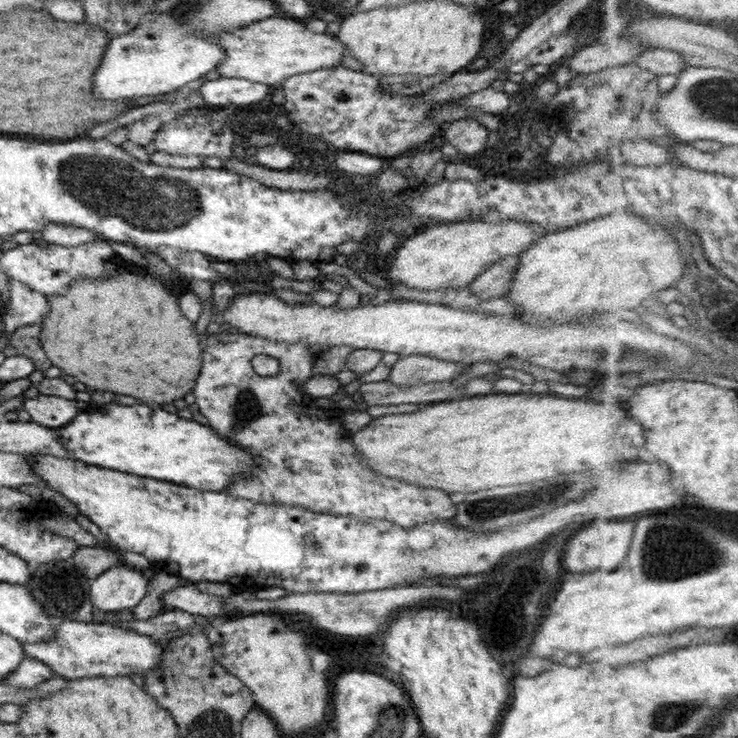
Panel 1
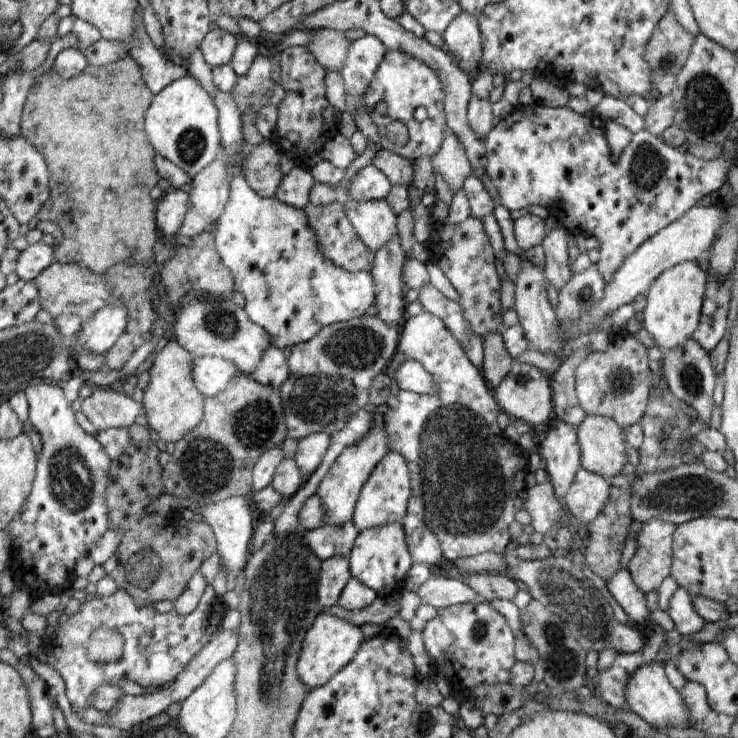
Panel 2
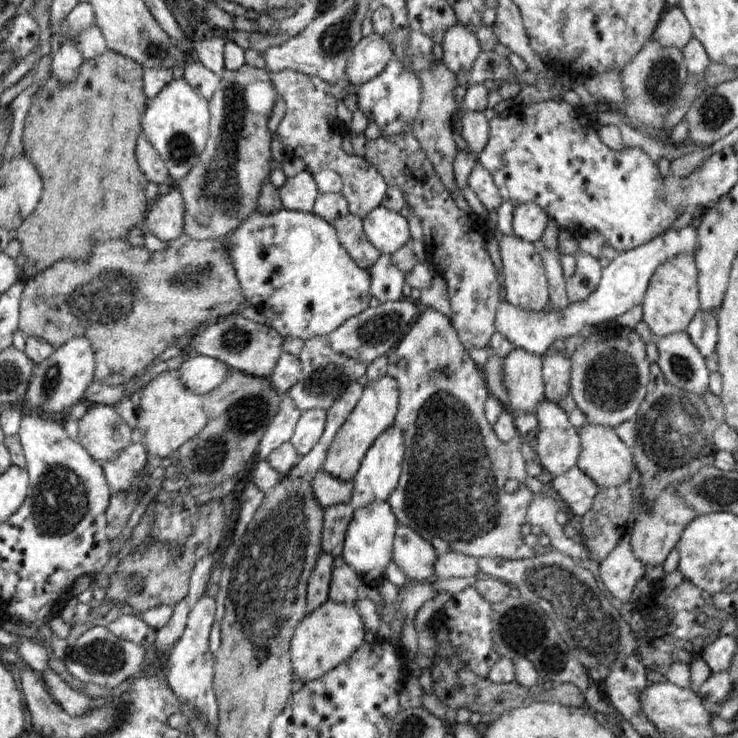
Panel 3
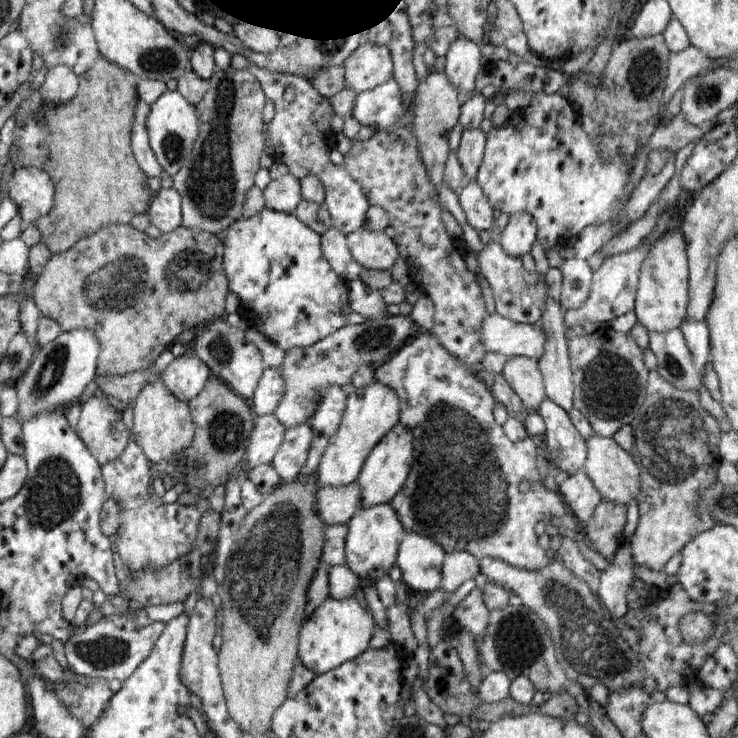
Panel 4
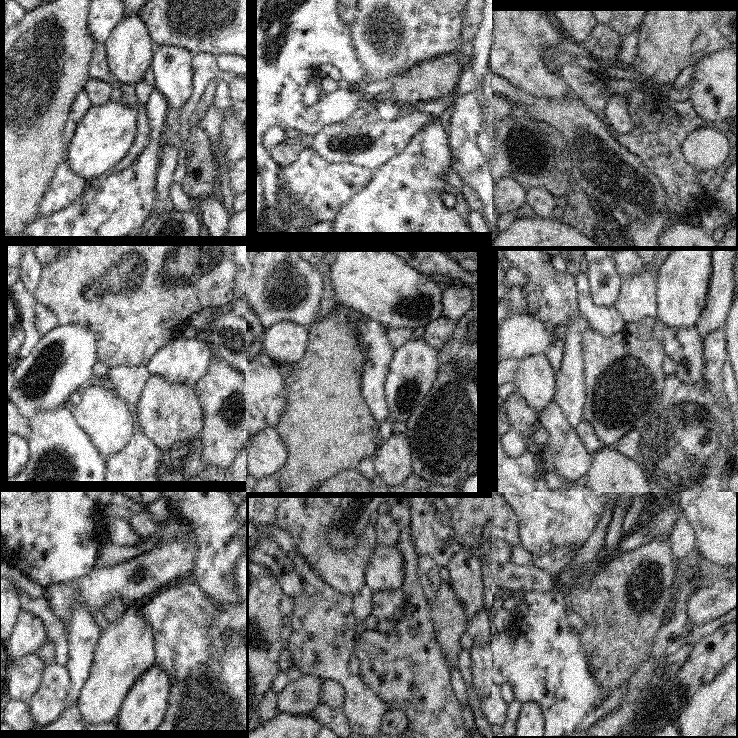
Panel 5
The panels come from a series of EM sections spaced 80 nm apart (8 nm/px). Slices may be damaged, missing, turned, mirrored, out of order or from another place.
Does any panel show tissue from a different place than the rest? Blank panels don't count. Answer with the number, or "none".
1

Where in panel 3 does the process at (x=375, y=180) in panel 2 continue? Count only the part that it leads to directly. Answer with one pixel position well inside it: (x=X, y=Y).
(x=309, y=131)

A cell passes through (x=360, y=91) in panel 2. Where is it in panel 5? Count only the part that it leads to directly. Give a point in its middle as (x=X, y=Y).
(x=386, y=571)

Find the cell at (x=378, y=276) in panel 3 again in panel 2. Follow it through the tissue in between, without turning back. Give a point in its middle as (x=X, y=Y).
(x=391, y=308)

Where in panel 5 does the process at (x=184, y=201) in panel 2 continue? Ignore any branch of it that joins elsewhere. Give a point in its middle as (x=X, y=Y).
(x=394, y=462)

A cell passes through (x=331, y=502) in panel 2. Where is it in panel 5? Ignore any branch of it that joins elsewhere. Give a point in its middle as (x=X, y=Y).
(x=127, y=649)

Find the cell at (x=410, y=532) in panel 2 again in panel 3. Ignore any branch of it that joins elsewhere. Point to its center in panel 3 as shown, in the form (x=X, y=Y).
(x=414, y=555)

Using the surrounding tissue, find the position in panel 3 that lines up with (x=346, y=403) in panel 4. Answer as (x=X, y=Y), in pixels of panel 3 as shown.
(x=355, y=389)

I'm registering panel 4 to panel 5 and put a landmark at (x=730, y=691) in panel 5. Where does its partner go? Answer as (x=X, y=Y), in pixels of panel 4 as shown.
(x=733, y=190)

